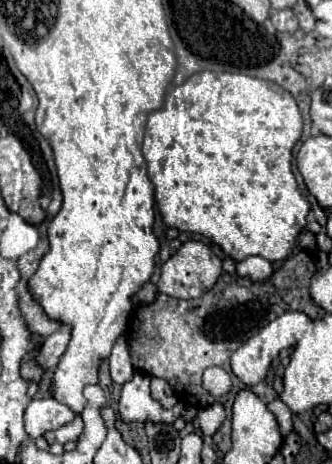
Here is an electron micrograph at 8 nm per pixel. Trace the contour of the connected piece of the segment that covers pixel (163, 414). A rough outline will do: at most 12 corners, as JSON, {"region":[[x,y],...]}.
{"region":[[135,370],[123,384],[119,416],[173,424],[184,403],[165,409],[149,394],[151,376]]}

